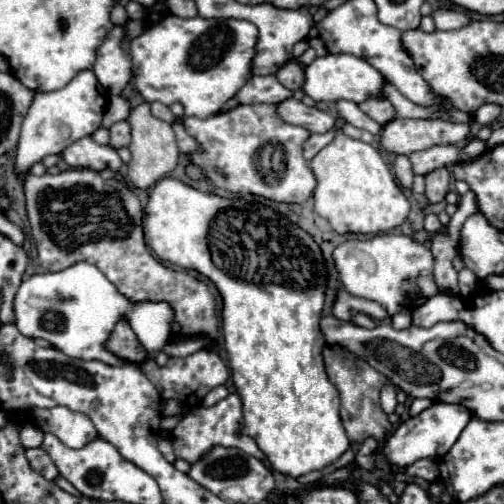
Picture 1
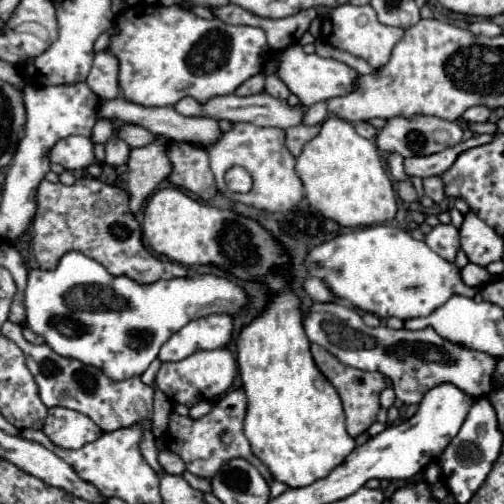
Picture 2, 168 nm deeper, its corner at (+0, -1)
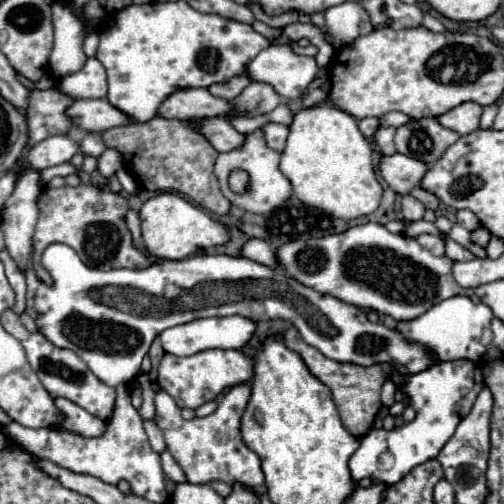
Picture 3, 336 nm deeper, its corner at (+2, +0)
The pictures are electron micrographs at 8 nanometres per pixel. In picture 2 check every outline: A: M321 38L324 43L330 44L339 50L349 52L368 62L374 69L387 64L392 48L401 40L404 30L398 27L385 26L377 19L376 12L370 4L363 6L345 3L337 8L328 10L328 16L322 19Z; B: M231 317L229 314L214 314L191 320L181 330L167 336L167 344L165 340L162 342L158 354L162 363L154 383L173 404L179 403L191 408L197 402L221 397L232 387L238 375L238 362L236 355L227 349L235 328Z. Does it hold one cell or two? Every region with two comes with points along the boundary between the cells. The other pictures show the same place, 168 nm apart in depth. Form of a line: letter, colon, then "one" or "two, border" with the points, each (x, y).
A: one
B: two, border (226, 348), (199, 350), (177, 361), (164, 361), (162, 363)

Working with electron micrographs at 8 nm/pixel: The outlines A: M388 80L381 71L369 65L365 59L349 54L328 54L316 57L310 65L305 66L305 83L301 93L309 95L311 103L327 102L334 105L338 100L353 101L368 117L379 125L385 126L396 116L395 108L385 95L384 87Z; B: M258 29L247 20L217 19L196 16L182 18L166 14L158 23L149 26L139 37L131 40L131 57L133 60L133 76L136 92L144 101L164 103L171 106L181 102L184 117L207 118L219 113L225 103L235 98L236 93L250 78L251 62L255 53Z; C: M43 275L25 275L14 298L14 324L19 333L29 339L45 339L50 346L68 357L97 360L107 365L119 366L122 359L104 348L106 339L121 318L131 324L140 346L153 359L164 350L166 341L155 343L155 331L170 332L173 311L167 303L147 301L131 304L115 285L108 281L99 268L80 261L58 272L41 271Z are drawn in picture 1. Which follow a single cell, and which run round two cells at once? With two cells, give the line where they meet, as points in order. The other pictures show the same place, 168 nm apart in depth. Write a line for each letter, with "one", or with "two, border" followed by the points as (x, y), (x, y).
A: two, border (386, 98), (372, 97), (357, 103)
B: one
C: one

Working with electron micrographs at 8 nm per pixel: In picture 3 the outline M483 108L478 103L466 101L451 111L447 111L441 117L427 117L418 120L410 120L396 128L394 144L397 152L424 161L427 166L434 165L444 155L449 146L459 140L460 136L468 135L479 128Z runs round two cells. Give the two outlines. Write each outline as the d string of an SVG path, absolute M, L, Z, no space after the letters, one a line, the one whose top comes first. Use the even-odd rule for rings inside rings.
M466 101L438 117L438 120L443 127L452 129L460 136L465 136L479 128L483 108L478 103Z
M427 117L396 128L394 144L397 152L432 166L459 138L455 131L443 127L438 118Z

